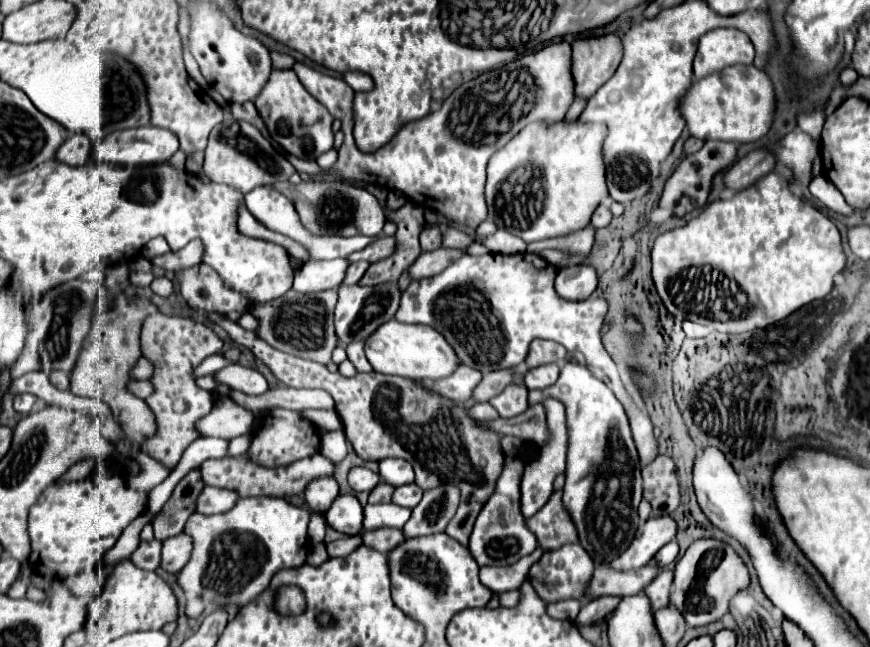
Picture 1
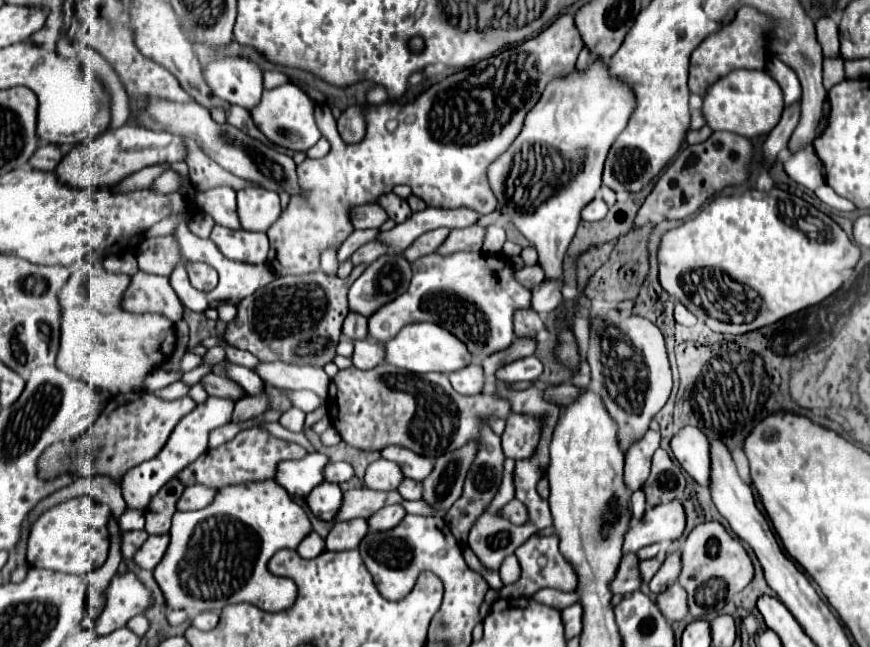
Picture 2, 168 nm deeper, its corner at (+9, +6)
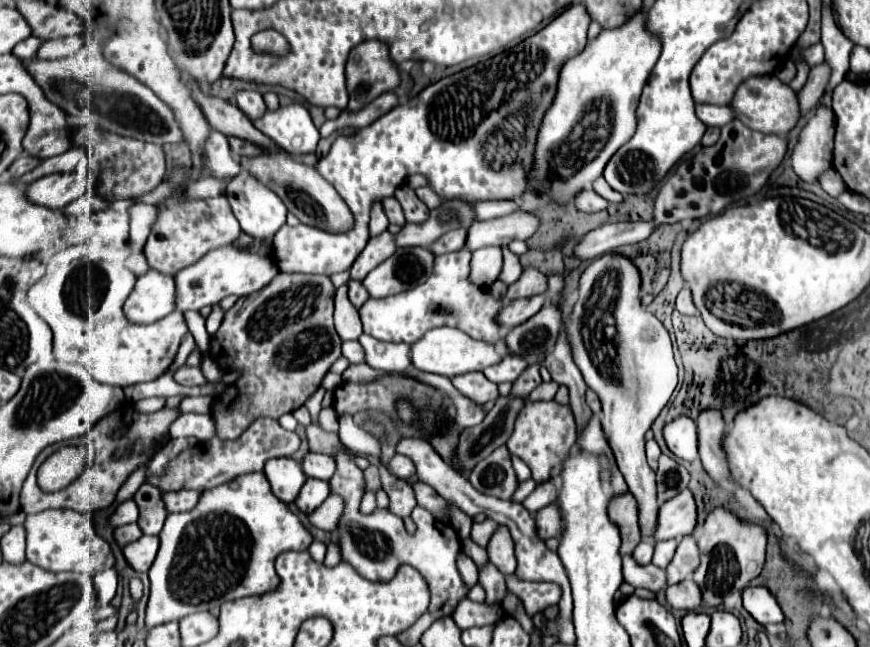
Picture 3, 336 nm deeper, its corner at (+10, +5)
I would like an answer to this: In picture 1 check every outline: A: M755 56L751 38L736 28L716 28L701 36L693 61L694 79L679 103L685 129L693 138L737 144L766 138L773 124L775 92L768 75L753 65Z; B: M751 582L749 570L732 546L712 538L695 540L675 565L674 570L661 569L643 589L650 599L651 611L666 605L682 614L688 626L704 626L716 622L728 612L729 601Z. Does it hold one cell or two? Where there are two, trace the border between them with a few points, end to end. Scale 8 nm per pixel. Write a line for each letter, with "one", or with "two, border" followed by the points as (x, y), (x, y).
A: two, border (752, 65), (744, 63), (726, 65), (702, 77), (694, 78)
B: two, border (673, 570), (670, 587), (668, 604)

